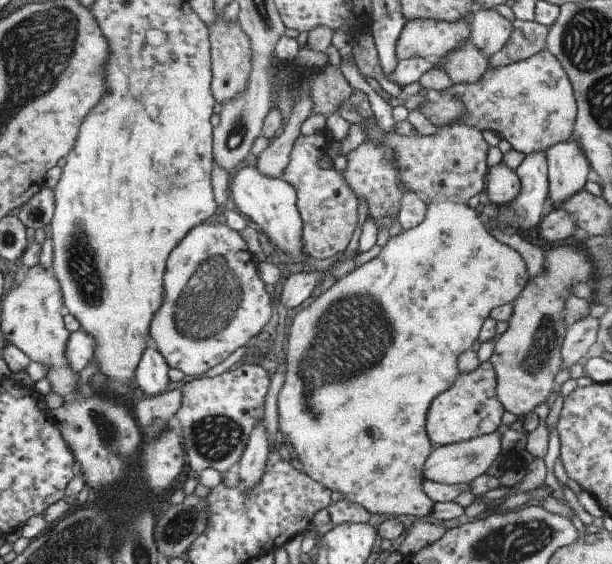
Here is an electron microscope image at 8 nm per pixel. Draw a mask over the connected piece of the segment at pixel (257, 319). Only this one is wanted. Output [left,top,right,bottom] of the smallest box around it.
[149,218,272,376]

